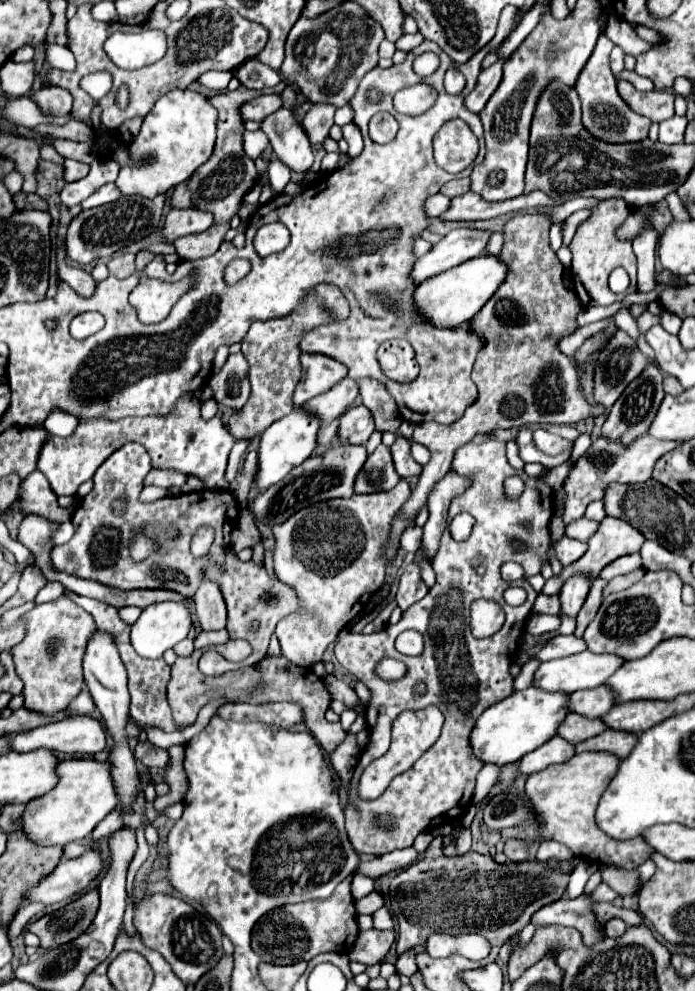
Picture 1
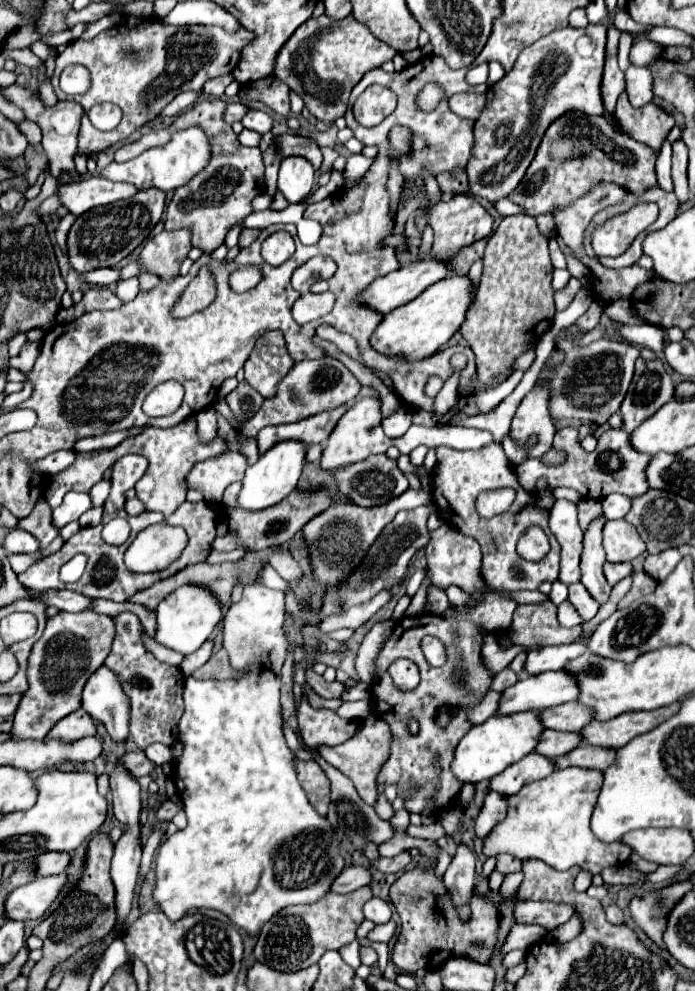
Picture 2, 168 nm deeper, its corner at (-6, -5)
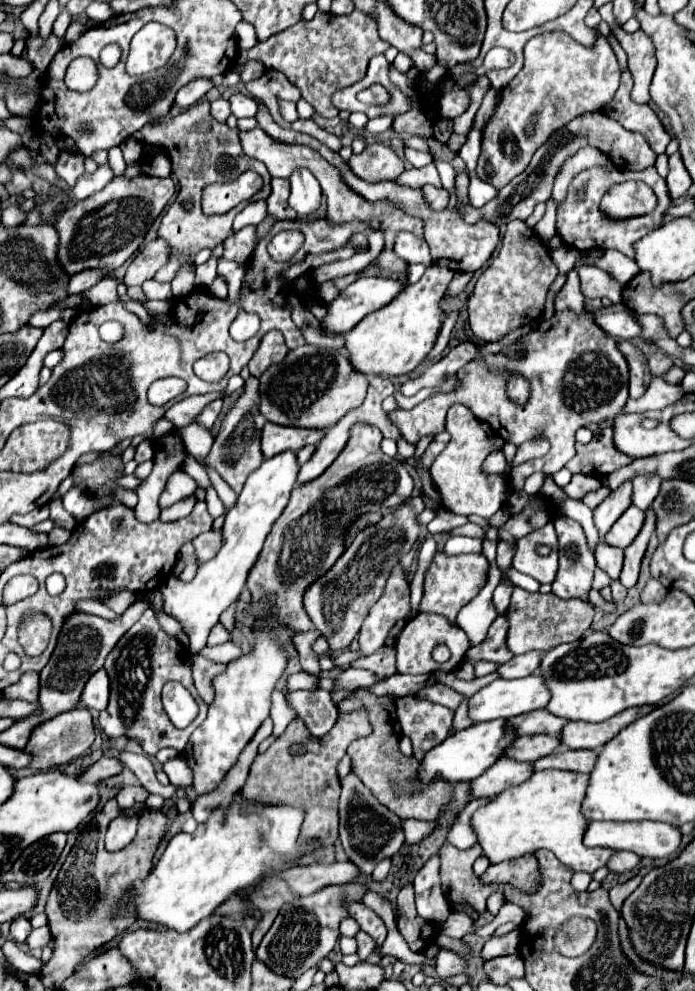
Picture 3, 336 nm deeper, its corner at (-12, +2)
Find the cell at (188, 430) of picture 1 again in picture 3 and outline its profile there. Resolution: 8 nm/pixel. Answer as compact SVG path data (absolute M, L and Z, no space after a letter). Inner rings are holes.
M172 431L168 435L170 439L170 453L164 457L162 463L156 463L153 472L141 483L136 490L138 496L138 505L134 507L134 515L142 521L142 523L152 523L158 519L160 515L160 507L158 507L158 495L162 493L162 487L166 485L166 479L176 471L182 469L182 463L186 459L186 449L182 445L182 439L176 431ZM180 453L182 455L176 455Z

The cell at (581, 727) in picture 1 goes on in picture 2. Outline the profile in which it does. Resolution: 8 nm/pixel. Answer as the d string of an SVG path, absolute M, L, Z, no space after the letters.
M544 730L540 742L534 752L546 754L548 758L558 758L562 754L572 752L582 744L580 732L560 732L560 730Z

